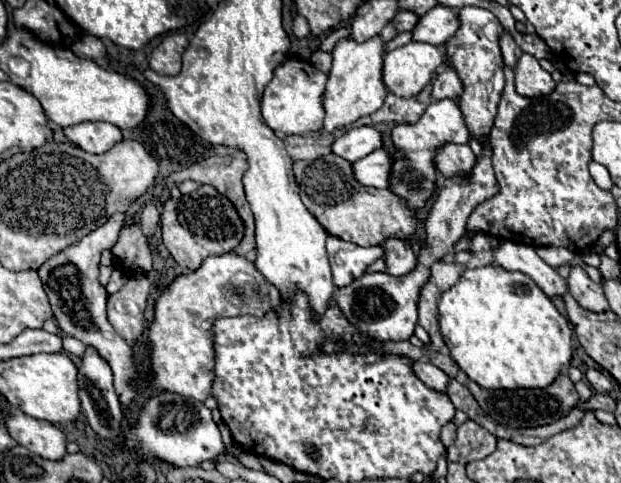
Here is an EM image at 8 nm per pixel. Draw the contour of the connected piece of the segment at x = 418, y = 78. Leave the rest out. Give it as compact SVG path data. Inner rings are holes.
M409 42L383 58L383 84L399 98L417 96L431 80L433 70L445 62L445 54L433 44Z

